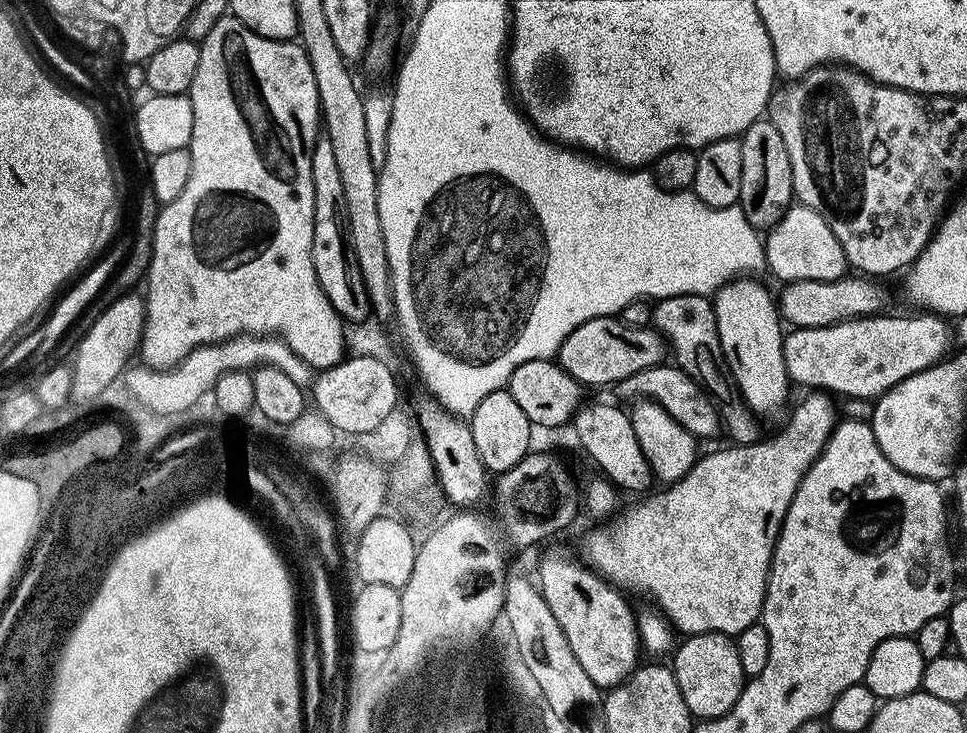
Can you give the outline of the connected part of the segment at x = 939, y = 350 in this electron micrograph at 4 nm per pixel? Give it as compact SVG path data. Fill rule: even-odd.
M935 314L884 315L858 316L854 320L843 320L817 328L792 328L784 338L784 362L789 381L793 385L805 384L805 389L808 390L823 390L837 397L857 396L860 400L871 401L881 397L906 378L926 370L931 364L940 363L949 355L950 324L945 317Z

